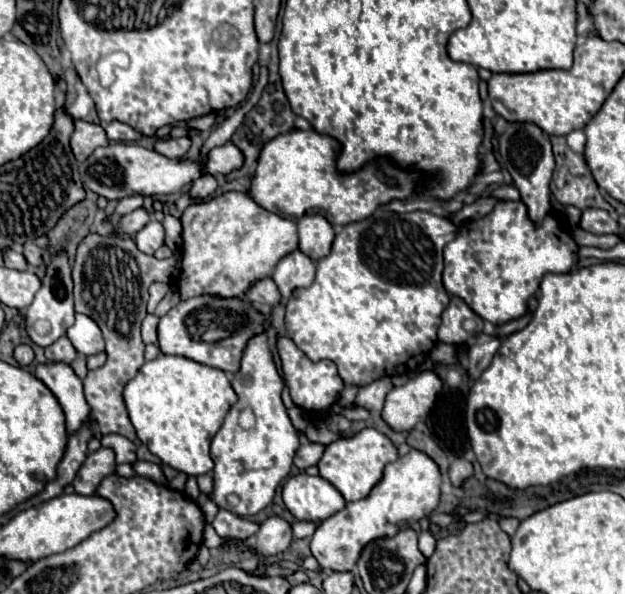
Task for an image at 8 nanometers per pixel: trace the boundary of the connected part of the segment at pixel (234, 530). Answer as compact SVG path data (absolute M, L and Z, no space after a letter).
M218 511L218 515L212 521L214 531L220 537L232 537L232 539L248 539L256 533L256 523L240 519L238 515L232 515L230 511Z

